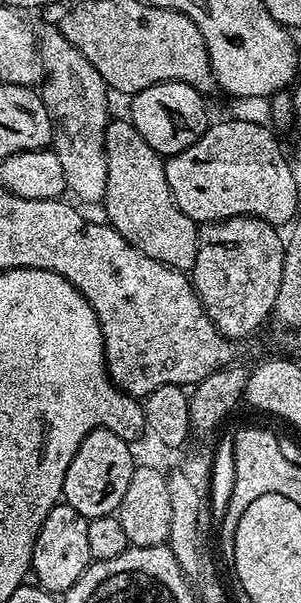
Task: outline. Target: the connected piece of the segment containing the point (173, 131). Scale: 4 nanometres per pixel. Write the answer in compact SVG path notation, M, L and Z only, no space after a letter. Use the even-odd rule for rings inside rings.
M168 80L147 86L128 101L128 119L143 134L143 142L151 146L162 158L168 158L187 150L205 133L211 117L205 113L206 97L195 86L182 80Z

